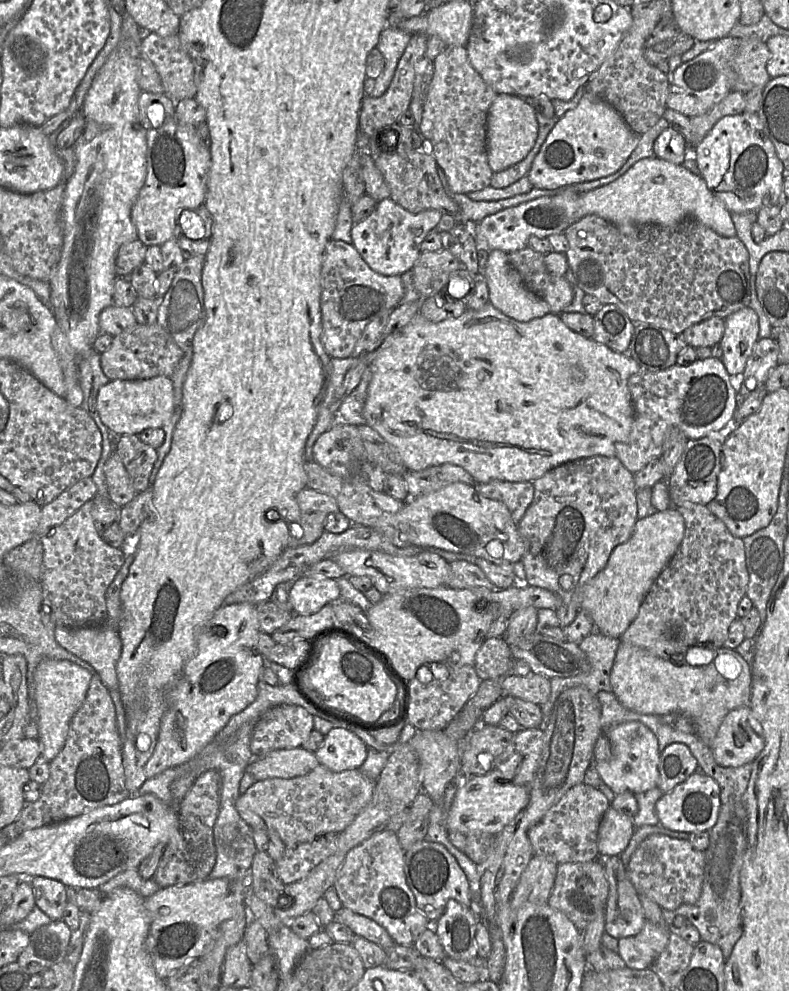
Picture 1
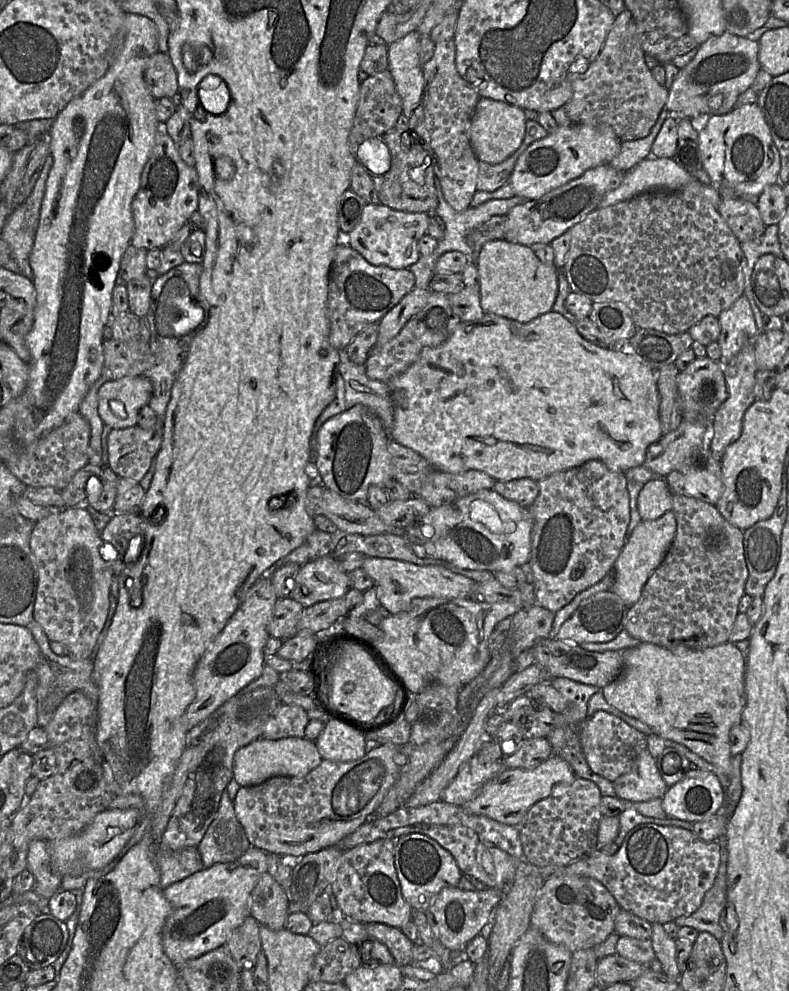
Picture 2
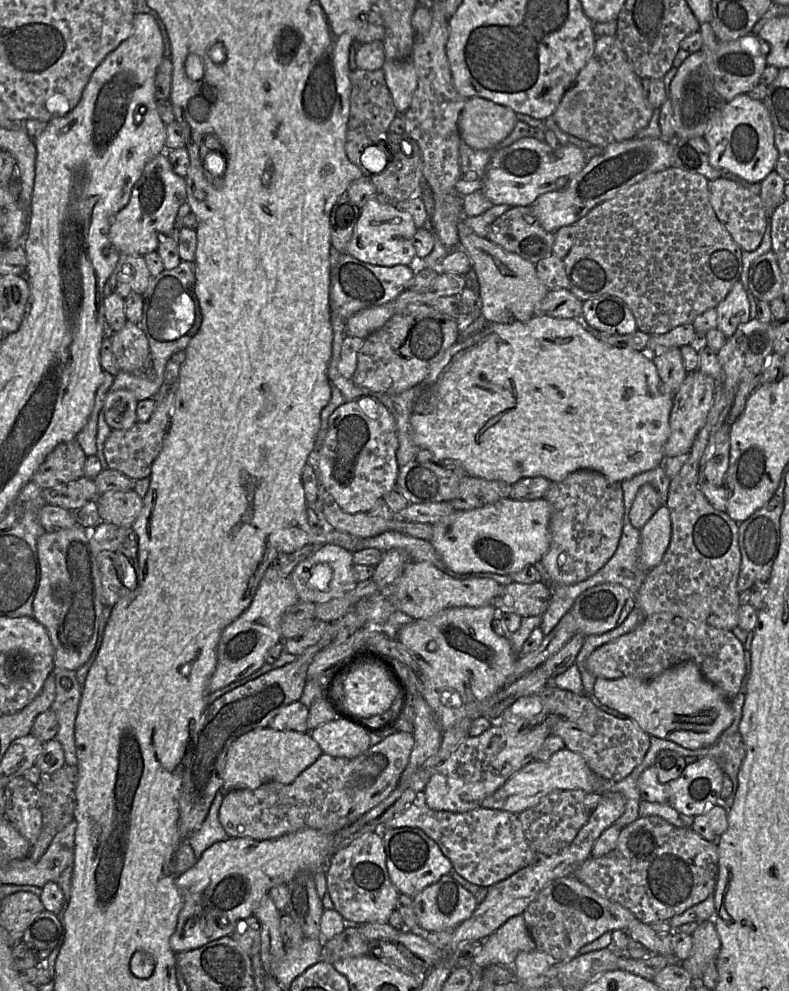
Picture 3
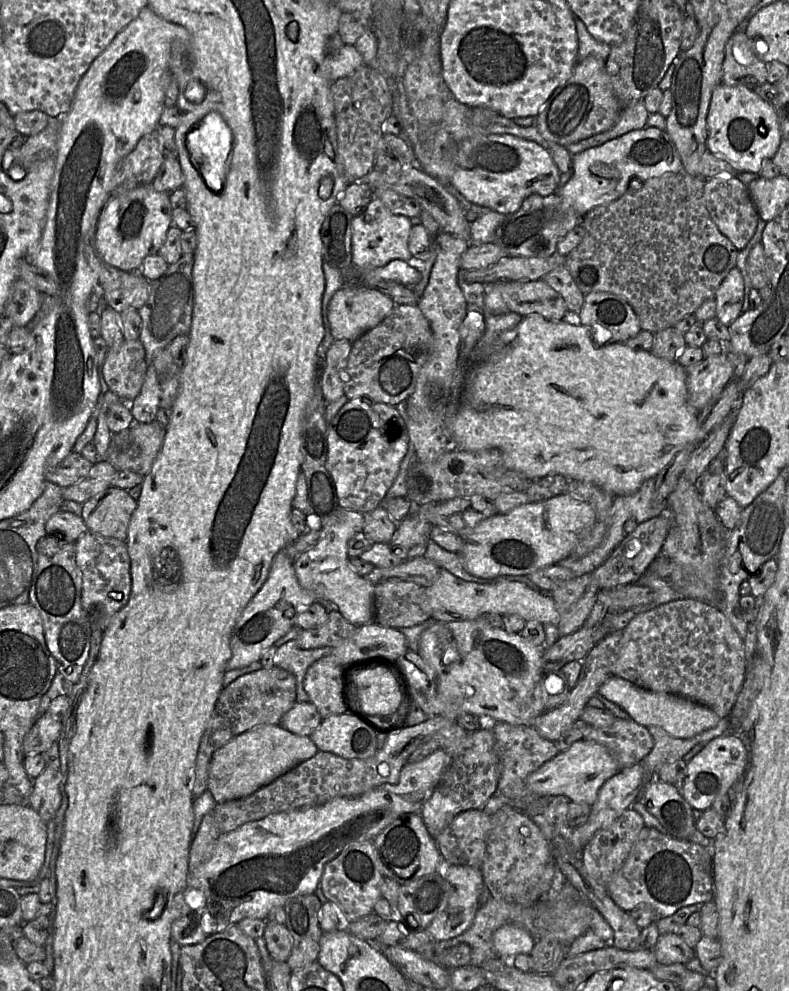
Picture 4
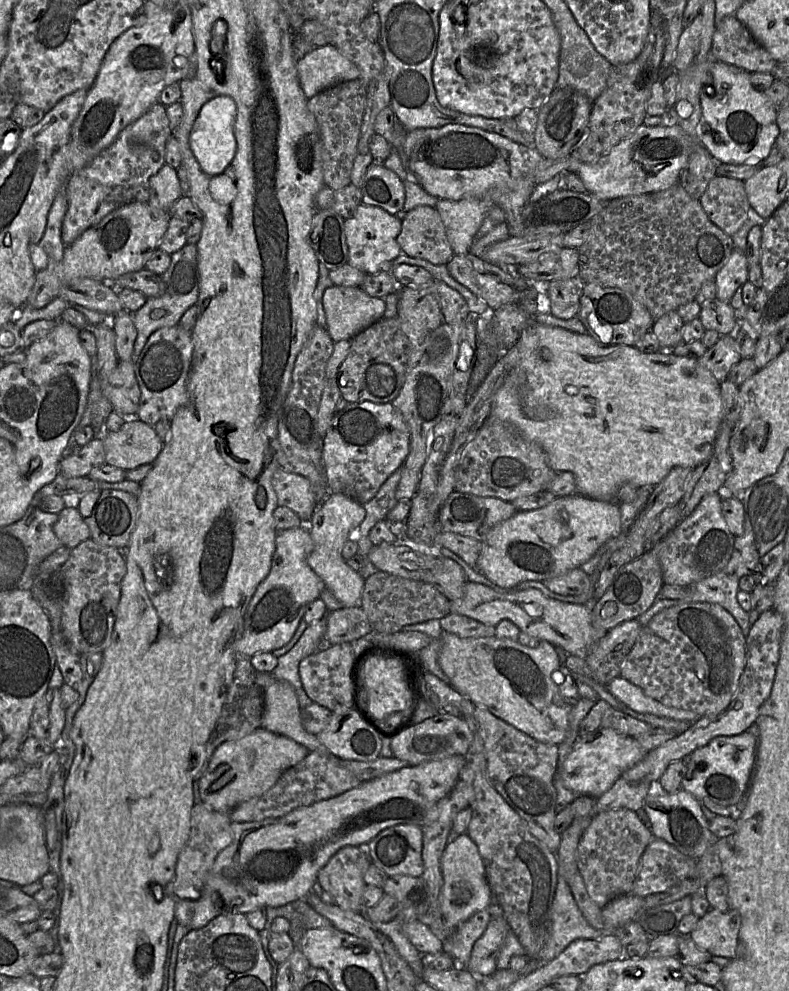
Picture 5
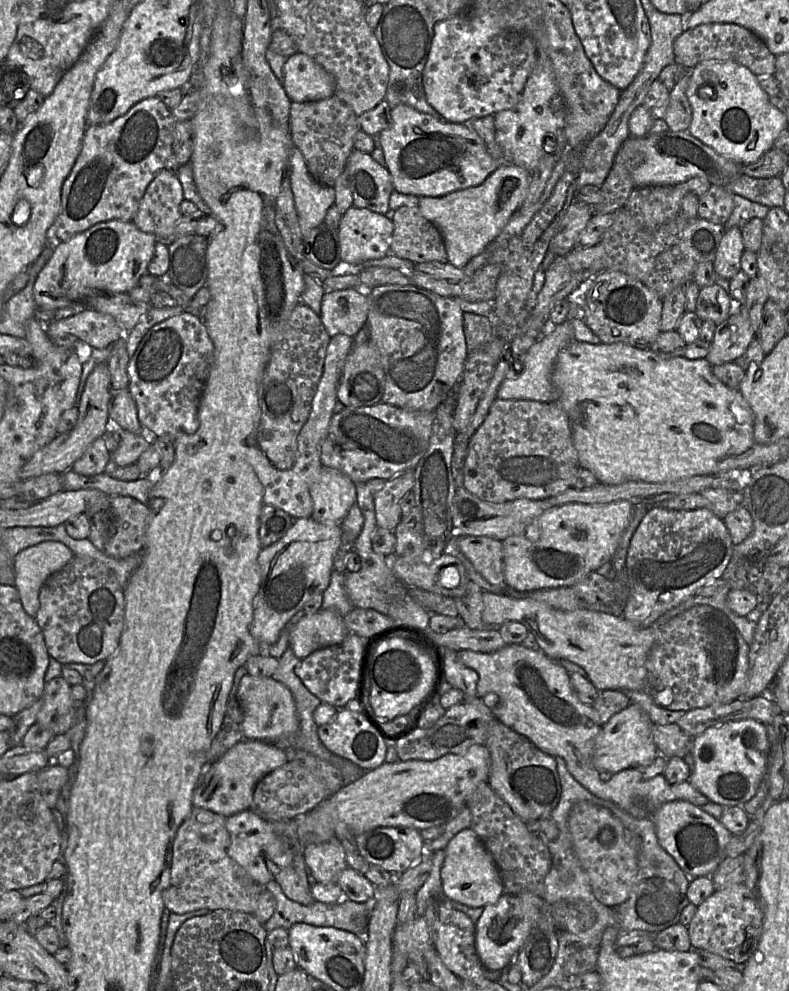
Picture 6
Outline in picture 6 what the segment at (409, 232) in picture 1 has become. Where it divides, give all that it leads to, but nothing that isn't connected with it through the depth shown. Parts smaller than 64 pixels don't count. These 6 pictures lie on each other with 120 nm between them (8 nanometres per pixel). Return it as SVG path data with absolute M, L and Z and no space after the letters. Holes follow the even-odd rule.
M352 206L338 226L341 263L360 265L390 253L394 230L390 217L367 208Z

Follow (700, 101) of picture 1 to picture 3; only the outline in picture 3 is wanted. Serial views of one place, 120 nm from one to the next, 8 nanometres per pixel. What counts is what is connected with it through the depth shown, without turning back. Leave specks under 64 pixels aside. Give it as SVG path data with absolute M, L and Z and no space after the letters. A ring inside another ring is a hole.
M710 23L700 24L700 33L702 36L702 50L706 55L706 66L713 83L713 87L720 99L731 101L740 94L747 94L758 83L760 76L767 66L765 55L762 53L761 41L751 32L736 40L720 41Z

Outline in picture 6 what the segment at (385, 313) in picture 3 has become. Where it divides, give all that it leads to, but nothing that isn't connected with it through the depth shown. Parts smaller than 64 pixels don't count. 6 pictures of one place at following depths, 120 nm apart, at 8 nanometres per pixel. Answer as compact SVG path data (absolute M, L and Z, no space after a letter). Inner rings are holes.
M355 289L326 292L322 298L320 319L329 334L354 337L364 327L368 314L367 293Z

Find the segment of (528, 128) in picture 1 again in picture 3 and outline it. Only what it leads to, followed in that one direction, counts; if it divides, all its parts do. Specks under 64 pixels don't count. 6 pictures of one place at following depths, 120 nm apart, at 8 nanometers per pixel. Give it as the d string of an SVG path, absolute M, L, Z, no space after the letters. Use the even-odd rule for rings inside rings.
M472 97L466 100L458 119L461 139L475 150L495 148L513 131L517 113L491 100Z

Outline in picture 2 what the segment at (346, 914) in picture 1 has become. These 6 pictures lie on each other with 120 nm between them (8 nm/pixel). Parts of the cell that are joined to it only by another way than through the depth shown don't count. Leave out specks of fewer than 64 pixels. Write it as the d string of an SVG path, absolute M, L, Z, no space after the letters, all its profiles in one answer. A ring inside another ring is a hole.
M368 923L366 925L369 939L383 943L394 957L396 964L413 964L412 948L415 944L400 929L381 923Z

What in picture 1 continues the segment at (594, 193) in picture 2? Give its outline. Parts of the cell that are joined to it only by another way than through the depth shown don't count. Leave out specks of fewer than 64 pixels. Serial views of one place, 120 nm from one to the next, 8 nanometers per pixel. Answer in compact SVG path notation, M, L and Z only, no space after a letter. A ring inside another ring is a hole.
M566 188L552 195L543 196L520 205L501 210L485 217L477 223L475 244L478 250L502 250L512 253L528 246L530 237L548 238L550 235L563 233L573 222L576 201L581 193Z

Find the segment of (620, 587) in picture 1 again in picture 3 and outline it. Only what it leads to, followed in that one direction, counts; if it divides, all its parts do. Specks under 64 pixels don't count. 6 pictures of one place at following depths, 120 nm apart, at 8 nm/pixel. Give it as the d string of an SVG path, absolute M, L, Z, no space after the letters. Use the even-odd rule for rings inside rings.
M661 506L640 530L639 564L644 572L649 572L661 563L671 535L670 511L667 506Z

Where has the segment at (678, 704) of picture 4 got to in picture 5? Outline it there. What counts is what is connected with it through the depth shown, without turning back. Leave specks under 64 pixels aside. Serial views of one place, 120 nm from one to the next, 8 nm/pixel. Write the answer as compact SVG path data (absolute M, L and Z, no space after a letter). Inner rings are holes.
M622 677L613 679L606 684L606 687L615 698L636 712L682 720L689 723L693 723L699 718L693 711L661 704L657 700L647 696L641 688Z

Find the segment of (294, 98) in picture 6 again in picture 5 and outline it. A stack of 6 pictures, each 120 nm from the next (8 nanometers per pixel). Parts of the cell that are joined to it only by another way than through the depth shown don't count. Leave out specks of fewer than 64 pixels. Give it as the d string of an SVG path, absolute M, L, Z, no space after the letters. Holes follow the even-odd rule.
M330 44L316 47L299 59L297 73L308 99L333 85L360 77L358 67Z

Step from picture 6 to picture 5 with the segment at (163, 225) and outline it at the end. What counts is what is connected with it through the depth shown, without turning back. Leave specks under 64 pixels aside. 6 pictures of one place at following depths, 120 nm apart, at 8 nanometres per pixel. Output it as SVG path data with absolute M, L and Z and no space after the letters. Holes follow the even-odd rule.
M165 163L150 179L148 203L155 208L170 210L180 197L182 197L182 190L177 169Z

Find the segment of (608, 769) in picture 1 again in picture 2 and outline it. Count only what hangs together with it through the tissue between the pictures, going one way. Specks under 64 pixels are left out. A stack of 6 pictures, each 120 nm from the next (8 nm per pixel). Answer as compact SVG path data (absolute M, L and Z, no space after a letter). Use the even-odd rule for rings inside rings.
M643 749L628 773L613 782L616 797L625 802L643 802L663 798L668 786L660 775L656 759Z

